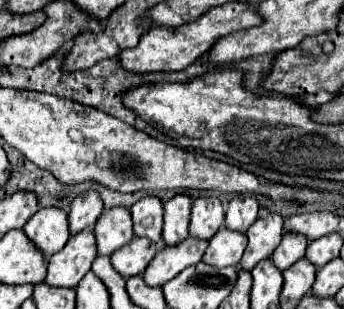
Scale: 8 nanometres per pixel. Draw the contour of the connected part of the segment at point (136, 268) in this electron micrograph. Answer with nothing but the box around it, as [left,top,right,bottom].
[110,236,158,278]

